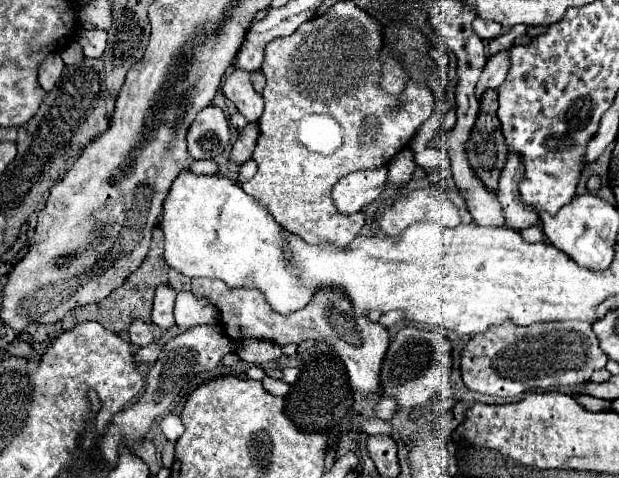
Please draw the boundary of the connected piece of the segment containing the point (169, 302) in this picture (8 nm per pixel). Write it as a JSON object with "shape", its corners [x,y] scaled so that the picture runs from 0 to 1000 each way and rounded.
{"shape":[[[257,596],[250,609],[244,663],[247,663],[247,676],[257,680],[260,688],[276,688],[283,680],[283,659],[279,659],[283,621],[286,621],[286,613],[270,596]]]}

